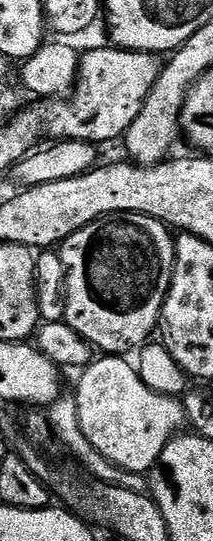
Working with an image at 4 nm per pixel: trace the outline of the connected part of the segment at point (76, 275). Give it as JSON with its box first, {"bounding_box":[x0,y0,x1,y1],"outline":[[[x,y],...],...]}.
{"bounding_box":[61,213,175,355],"outline":[[[114,213],[108,217],[97,219],[85,227],[81,227],[81,231],[69,235],[69,239],[65,239],[62,243],[61,256],[65,270],[65,320],[69,327],[73,327],[73,331],[77,331],[77,335],[81,335],[103,355],[127,355],[130,354],[130,349],[138,350],[152,340],[151,332],[154,329],[156,332],[157,326],[160,324],[163,304],[171,286],[171,276],[175,270],[175,237],[168,226],[140,213]]]}

